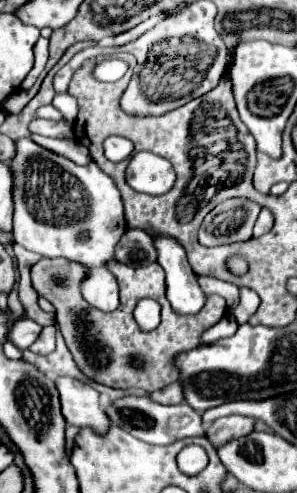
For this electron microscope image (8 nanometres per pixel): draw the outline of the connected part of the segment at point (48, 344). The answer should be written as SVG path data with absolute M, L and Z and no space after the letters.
M46 326L40 338L30 346L32 352L42 354L42 356L48 356L50 352L54 352L54 348L56 348L56 326Z

